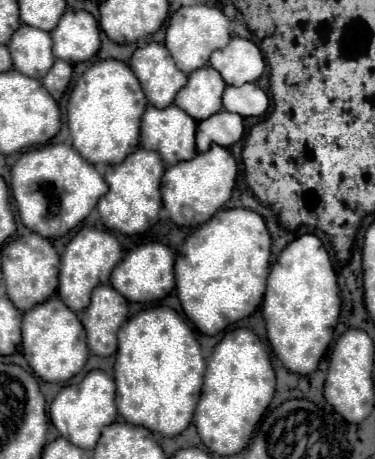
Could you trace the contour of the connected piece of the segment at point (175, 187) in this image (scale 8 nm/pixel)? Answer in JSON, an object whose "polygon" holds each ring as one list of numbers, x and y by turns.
{"polygon":[[212,144,208,152,198,152,192,160,166,168,162,176,162,204,170,212,172,222,178,226,198,226,208,222,222,208,222,204,230,200,236,172,236,160,218,144]]}

